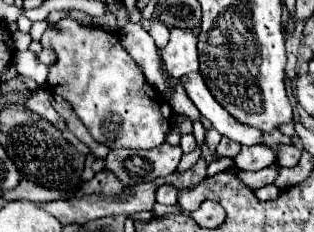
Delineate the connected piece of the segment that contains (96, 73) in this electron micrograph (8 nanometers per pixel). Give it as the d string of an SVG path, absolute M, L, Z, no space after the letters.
M64 17L54 23L54 27L48 27L40 39L42 47L50 47L56 53L56 61L48 67L48 89L50 93L60 95L70 103L78 119L86 125L86 129L98 143L110 149L154 149L166 141L166 133L170 131L172 121L172 107L162 93L150 89L142 69L122 47L118 37L118 33L110 33L98 27L86 27L70 17Z

